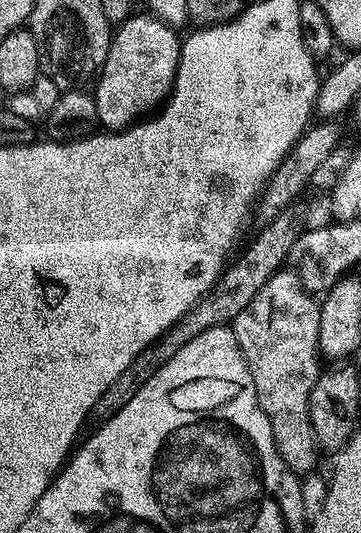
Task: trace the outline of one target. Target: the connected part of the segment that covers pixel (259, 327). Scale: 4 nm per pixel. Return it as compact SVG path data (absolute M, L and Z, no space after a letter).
M282 270L269 279L263 286L263 290L259 290L259 294L251 298L251 302L245 309L239 310L239 314L233 319L231 325L235 334L235 342L239 342L241 356L247 362L251 382L255 382L255 394L259 398L259 406L263 414L267 414L267 422L271 422L271 434L275 438L275 446L285 465L298 474L314 471L318 467L319 445L315 438L315 430L311 426L309 403L311 402L311 390L323 371L317 346L320 313L321 306L318 297L306 290L298 273L293 270Z

